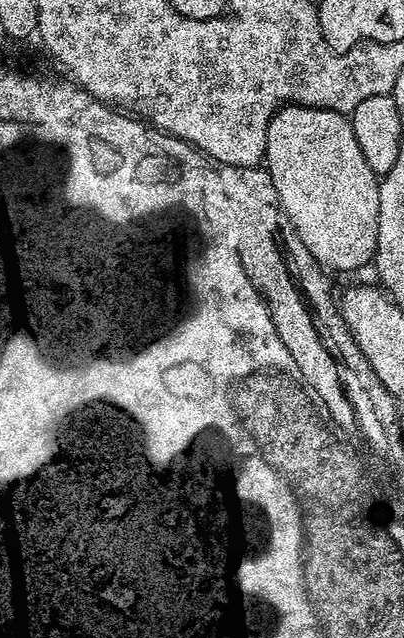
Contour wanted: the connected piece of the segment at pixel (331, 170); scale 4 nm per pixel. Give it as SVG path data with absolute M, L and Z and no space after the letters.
M288 105L279 108L274 117L269 121L267 130L267 154L265 156L265 169L271 175L271 186L274 198L281 201L282 214L289 217L289 221L295 226L295 232L301 237L305 249L314 257L315 262L324 268L332 267L335 271L355 271L372 262L377 249L377 225L379 224L379 179L369 169L365 157L361 154L361 145L357 145L357 137L353 133L353 125L350 118L342 111L330 111L324 107L296 107Z

